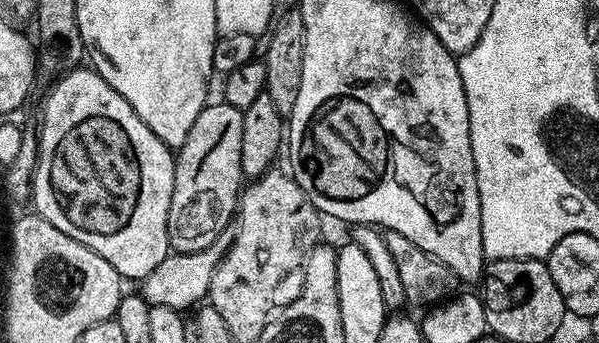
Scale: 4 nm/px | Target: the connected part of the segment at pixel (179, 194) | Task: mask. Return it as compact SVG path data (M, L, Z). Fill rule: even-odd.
M223 100L207 104L195 116L187 140L176 151L169 209L169 248L190 254L207 248L230 229L243 193L243 112Z

